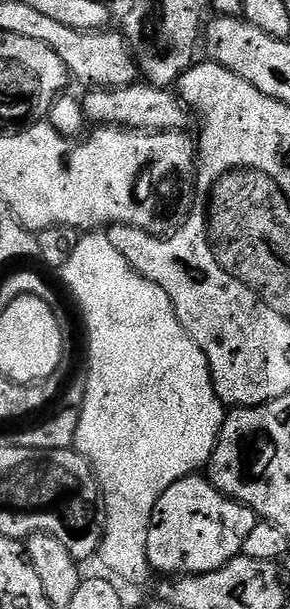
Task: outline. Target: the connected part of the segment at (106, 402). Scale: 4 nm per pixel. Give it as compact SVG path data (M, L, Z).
M87 231L80 236L77 247L73 247L73 255L63 264L61 270L63 281L67 284L69 292L75 296L79 309L83 312L83 321L87 324L87 386L83 389L83 405L78 406L79 422L77 423L77 439L74 448L86 459L91 470L95 473L95 479L99 483L101 494L101 536L99 539L98 560L103 560L106 572L112 578L118 579L124 586L143 585L150 577L153 570L147 554L147 528L153 519L153 507L157 507L157 499L173 487L181 479L198 474L211 460L215 444L219 442L219 432L223 429L225 406L223 400L217 395L211 378L211 364L205 359L201 347L193 343L193 339L181 327L177 315L173 311L173 303L157 283L145 279L135 270L123 256L116 251L113 243L109 243L106 232Z

